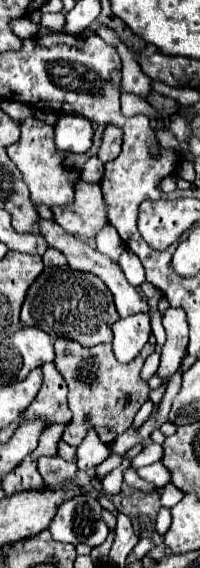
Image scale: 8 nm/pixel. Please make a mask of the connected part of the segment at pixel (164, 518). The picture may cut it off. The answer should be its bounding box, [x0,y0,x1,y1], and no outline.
[156,507,171,535]

